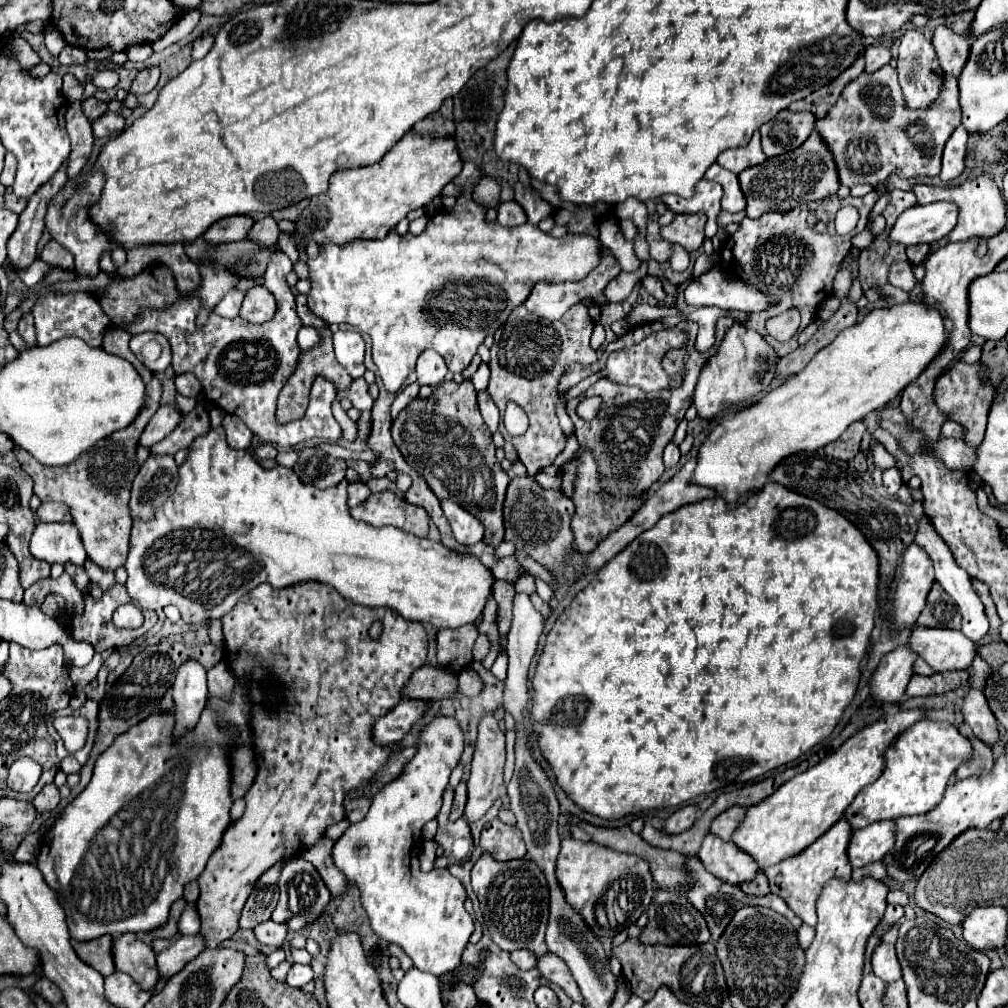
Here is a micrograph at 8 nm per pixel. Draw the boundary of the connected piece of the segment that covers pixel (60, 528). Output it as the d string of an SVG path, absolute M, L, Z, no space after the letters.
M38 523L34 529L34 535L32 535L32 541L30 541L30 551L36 559L48 561L50 565L52 563L66 563L66 561L76 563L76 565L84 565L84 561L88 559L82 537L80 537L74 523Z

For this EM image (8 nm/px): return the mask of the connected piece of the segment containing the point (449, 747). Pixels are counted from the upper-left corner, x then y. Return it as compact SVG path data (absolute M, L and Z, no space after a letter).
M436 717L422 731L418 753L406 765L404 773L376 793L366 819L360 823L352 823L346 829L346 833L334 843L332 851L334 865L344 873L348 881L352 881L360 889L360 901L364 911L368 913L372 931L386 943L400 945L402 951L414 961L414 965L420 971L432 973L436 977L454 971L460 965L460 955L474 931L474 921L464 909L464 885L454 875L450 875L447 869L434 868L430 872L422 873L418 861L418 853L422 849L422 825L438 815L442 807L442 795L448 785L448 777L452 769L458 765L462 749L464 737L458 723L452 717Z

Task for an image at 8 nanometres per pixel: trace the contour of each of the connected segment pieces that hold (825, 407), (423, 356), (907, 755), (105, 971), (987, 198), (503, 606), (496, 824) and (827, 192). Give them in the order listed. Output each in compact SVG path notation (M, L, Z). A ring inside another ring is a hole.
M922 299L872 309L862 323L844 329L828 347L818 351L800 375L786 379L756 405L738 413L728 413L702 443L692 481L714 487L726 501L736 501L740 495L754 493L766 485L772 465L782 461L788 453L826 447L836 441L850 423L864 419L874 409L882 409L888 401L902 393L906 385L922 375L922 371L946 349L948 341L950 333L940 311L926 305Z
M426 349L424 353L420 353L418 363L416 363L416 375L418 375L420 385L438 387L444 381L446 371L448 369L444 365L444 359L434 349Z
M924 719L908 727L886 751L886 769L878 781L864 787L844 817L852 829L862 829L882 819L900 819L906 815L922 815L934 809L946 791L950 775L972 759L972 743L964 737L956 725L946 721ZM850 811L850 815L848 815Z
M104 935L104 937L98 937L96 941L88 941L88 943L76 943L72 941L78 957L92 965L98 973L102 973L104 977L112 975L114 973L114 959L112 959L112 943L114 939L110 935Z
M982 173L974 179L966 179L958 187L932 187L932 185L924 185L924 183L916 183L916 185L912 185L912 193L916 195L918 205L928 205L934 201L952 201L958 207L958 223L948 233L948 241L966 241L970 237L978 237L980 239L978 253L984 253L984 241L988 237L994 237L996 233L1000 233L1000 229L1004 229L1004 225L1006 225L1006 205L1004 205L1004 199L1002 199L1000 189L994 183L992 175Z
M494 581L494 599L498 603L498 631L500 637L504 639L510 631L510 623L512 623L512 599L514 599L516 591L514 585L508 581Z
M492 819L484 825L480 837L482 851L490 853L498 861L506 859L522 859L526 853L524 841L520 839L516 827L502 823L500 819Z
M816 129L798 149L784 153L780 157L770 157L764 161L764 165L744 169L738 177L748 201L746 215L752 219L756 219L766 211L788 211L802 203L826 199L834 195L840 187L834 155Z

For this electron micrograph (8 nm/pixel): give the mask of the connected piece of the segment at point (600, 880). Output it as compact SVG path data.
M572 837L564 839L556 869L568 901L580 909L584 921L588 921L600 939L614 937L616 933L636 925L658 889L648 861L630 853L612 851L610 847L594 841L576 841Z

